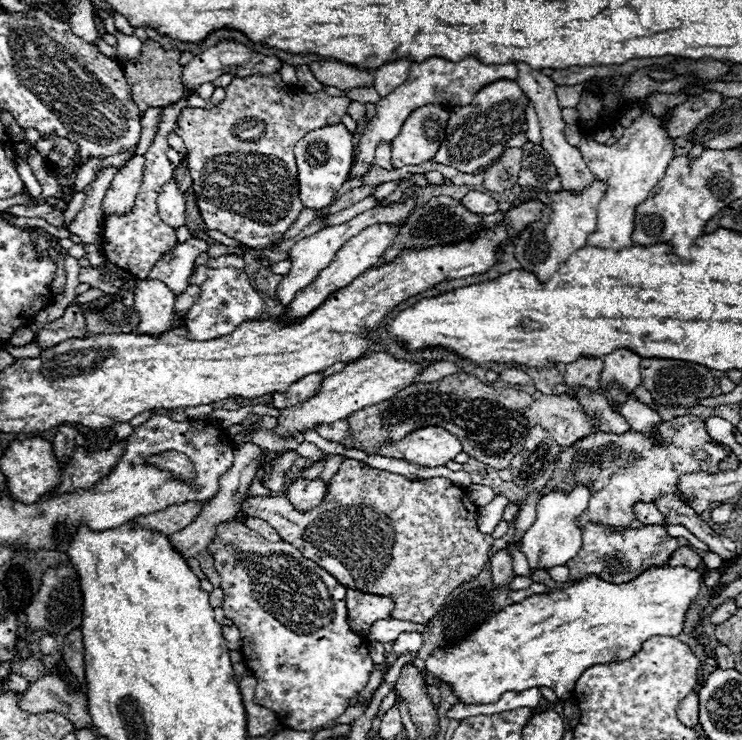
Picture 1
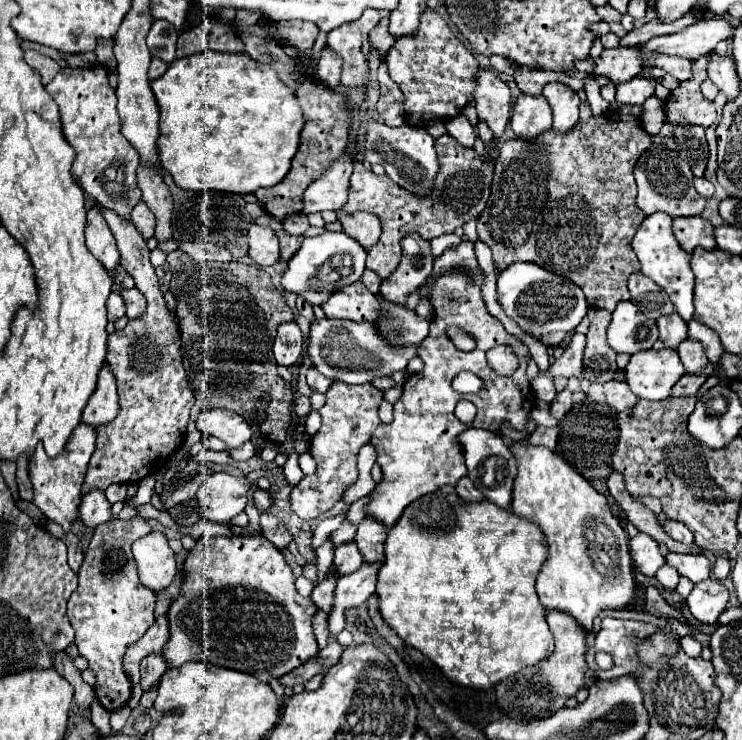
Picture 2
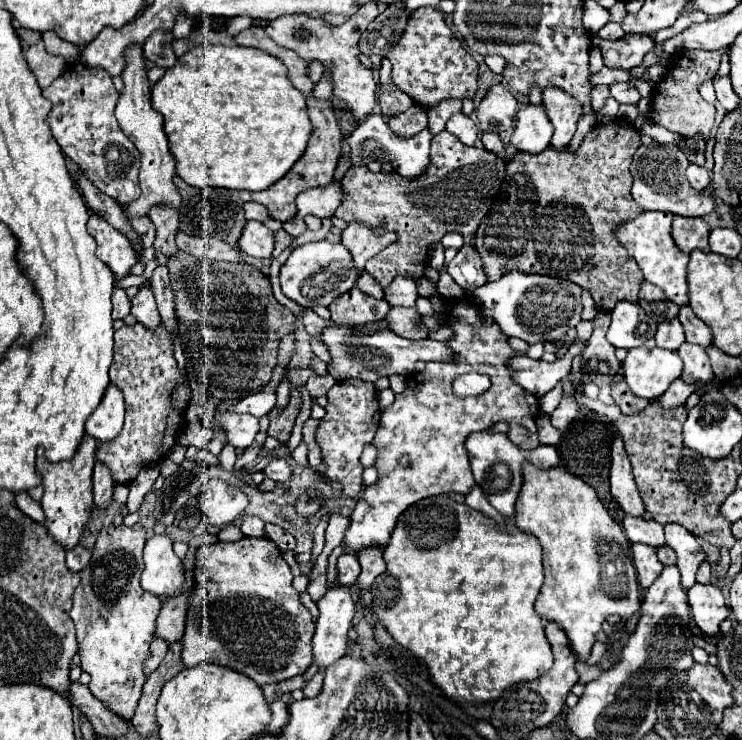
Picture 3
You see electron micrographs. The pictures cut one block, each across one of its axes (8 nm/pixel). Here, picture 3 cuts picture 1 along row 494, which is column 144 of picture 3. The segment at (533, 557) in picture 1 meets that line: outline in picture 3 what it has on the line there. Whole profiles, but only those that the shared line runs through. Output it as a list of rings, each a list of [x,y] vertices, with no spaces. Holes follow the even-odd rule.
[[[154,534],[146,540],[144,552],[144,572],[140,576],[140,586],[156,596],[174,594],[184,584],[182,560],[172,550],[172,540],[166,534]]]

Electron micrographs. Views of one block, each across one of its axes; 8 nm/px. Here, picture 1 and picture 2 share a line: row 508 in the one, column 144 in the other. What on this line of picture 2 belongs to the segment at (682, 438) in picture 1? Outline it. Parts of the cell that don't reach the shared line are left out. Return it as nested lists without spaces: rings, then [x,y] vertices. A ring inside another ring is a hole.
[[[136,516],[132,520],[112,518],[112,520],[96,526],[94,536],[90,540],[90,546],[88,546],[88,550],[84,554],[84,564],[78,570],[78,588],[68,600],[68,618],[70,618],[70,624],[72,624],[74,632],[76,632],[74,642],[78,646],[80,656],[84,656],[88,660],[90,670],[94,670],[94,674],[96,674],[94,692],[96,692],[98,702],[110,712],[126,706],[126,702],[130,700],[130,694],[132,694],[130,692],[132,684],[130,684],[128,676],[124,674],[124,668],[122,668],[124,652],[126,652],[128,644],[134,644],[136,640],[140,640],[144,636],[144,632],[154,624],[156,596],[154,596],[154,592],[150,588],[140,584],[136,562],[134,562],[134,556],[132,556],[132,550],[130,550],[130,546],[138,538],[142,538],[142,536],[146,536],[150,532],[152,532],[150,524],[140,516]]]

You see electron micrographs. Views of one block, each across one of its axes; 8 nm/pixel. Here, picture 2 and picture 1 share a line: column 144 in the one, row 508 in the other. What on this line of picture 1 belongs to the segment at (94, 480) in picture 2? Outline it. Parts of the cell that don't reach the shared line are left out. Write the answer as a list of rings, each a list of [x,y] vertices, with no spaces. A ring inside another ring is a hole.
[[[346,460],[340,466],[330,478],[328,494],[314,510],[296,510],[286,496],[246,498],[242,510],[246,516],[262,518],[274,526],[282,540],[294,544],[306,558],[328,570],[342,586],[368,594],[390,594],[394,598],[392,618],[416,624],[428,622],[456,586],[480,574],[494,542],[490,534],[478,530],[478,508],[468,500],[466,490],[452,484],[448,478],[408,480],[394,472],[364,468],[356,460]]]

